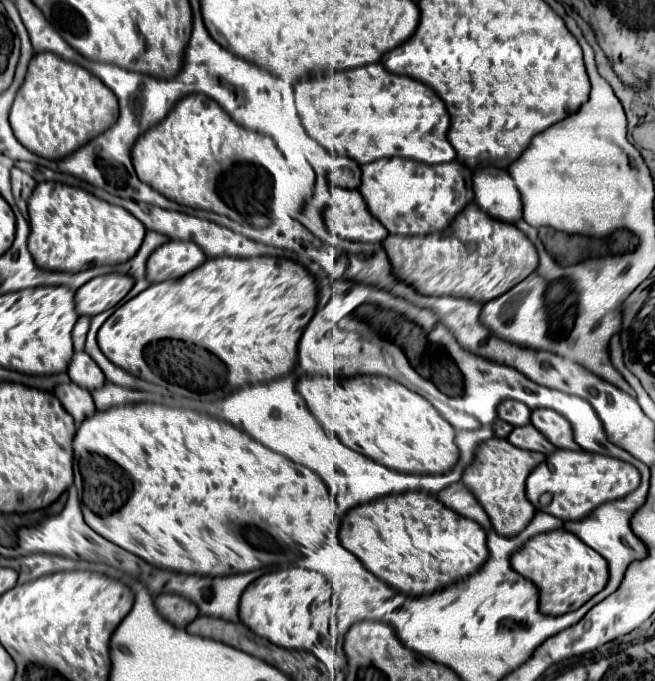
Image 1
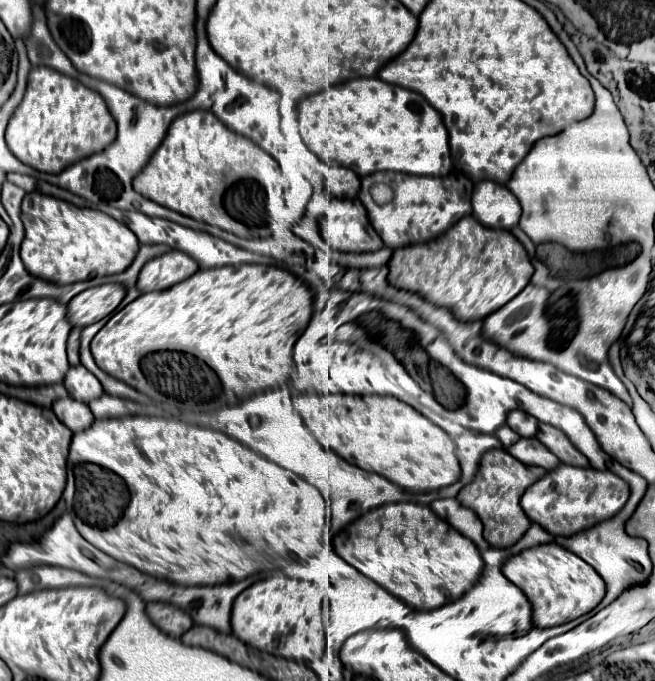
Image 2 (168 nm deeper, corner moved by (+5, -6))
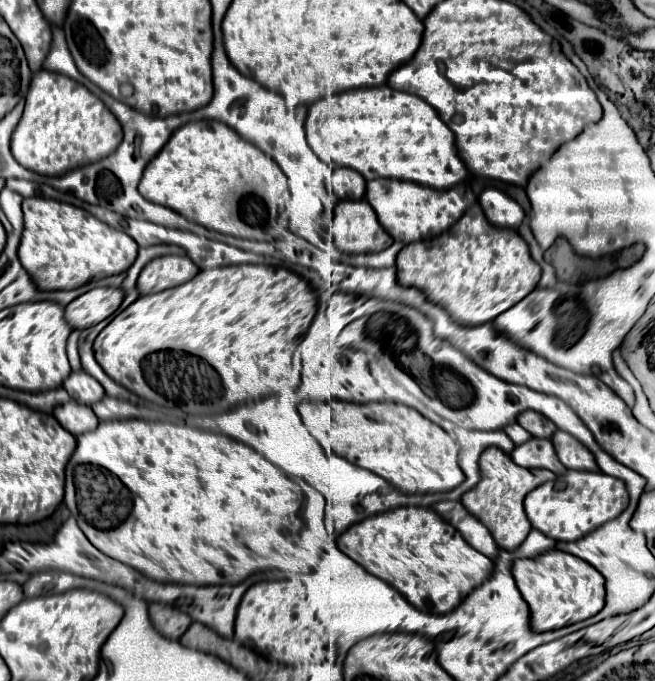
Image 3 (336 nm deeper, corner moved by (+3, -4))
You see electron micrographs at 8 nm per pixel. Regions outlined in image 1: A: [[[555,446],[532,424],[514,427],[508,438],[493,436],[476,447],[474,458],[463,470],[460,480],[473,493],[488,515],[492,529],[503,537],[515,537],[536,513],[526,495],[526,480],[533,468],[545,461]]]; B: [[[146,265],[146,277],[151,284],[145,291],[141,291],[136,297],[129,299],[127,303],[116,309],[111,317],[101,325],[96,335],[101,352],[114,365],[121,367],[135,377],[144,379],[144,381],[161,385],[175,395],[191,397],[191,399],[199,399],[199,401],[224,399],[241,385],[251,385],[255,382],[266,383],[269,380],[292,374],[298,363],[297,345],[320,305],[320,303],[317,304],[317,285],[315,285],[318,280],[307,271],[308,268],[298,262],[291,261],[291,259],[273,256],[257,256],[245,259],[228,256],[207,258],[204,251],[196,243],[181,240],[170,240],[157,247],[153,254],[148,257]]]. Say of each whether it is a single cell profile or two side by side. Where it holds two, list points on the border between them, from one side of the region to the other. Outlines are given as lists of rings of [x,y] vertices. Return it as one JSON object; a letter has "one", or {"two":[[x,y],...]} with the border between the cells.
{"A":{"two":[[508,438],[511,443],[521,448],[543,452],[546,455]]},"B":{"two":[[208,258],[180,277],[151,284]]}}

